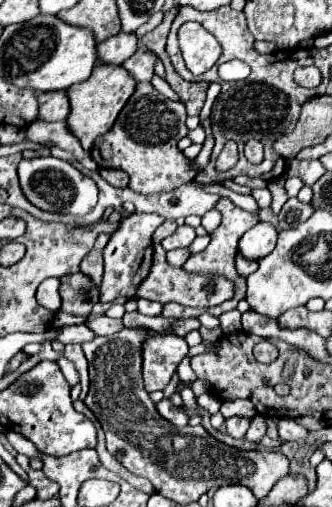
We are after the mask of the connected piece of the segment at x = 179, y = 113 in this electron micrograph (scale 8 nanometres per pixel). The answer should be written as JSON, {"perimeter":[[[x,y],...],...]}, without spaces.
{"perimeter":[[[138,81],[136,91],[120,111],[120,117],[116,119],[114,127],[104,137],[98,137],[98,141],[94,143],[92,157],[96,159],[100,169],[108,167],[126,171],[130,175],[130,189],[136,193],[152,195],[172,191],[184,183],[190,183],[196,177],[198,168],[204,168],[208,164],[214,146],[214,137],[211,134],[212,121],[208,117],[203,119],[206,139],[195,159],[195,166],[192,165],[190,159],[186,159],[186,155],[178,149],[178,141],[188,133],[184,121],[186,121],[186,109],[180,101],[164,97],[148,81],[144,83]]]}

